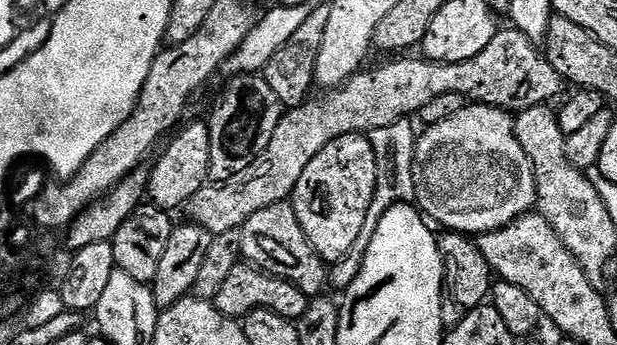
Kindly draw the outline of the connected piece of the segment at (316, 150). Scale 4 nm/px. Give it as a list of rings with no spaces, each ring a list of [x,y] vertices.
[[[517,29],[499,30],[498,34],[492,37],[476,57],[472,57],[463,63],[436,63],[432,59],[417,57],[418,59],[402,59],[406,57],[394,57],[391,63],[386,63],[383,67],[378,67],[375,71],[359,70],[350,76],[345,83],[335,86],[325,92],[323,99],[311,98],[301,105],[287,110],[273,124],[268,135],[268,142],[260,155],[262,168],[258,171],[255,179],[250,179],[247,183],[242,181],[227,181],[221,185],[207,185],[201,187],[184,205],[186,219],[189,222],[197,223],[199,227],[211,233],[230,233],[233,229],[241,228],[243,223],[265,207],[271,207],[277,203],[285,203],[293,196],[294,186],[298,183],[298,178],[304,173],[304,169],[315,157],[323,151],[332,141],[336,141],[342,135],[352,135],[355,133],[369,133],[374,128],[392,128],[399,120],[410,117],[414,111],[420,113],[436,97],[441,95],[460,95],[463,100],[473,101],[478,105],[487,107],[500,107],[504,111],[517,113],[529,107],[541,107],[551,102],[550,98],[564,86],[564,80],[559,75],[557,69],[546,58],[541,50],[538,51],[535,44],[524,32]]]

